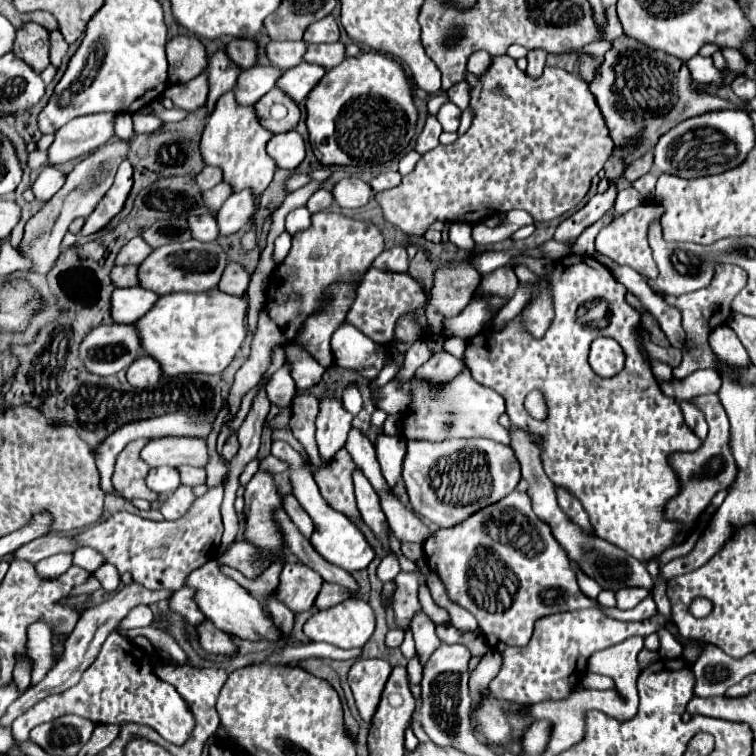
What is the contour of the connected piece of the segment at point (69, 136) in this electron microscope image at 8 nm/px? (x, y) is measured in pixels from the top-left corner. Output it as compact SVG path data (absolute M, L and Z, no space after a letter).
M95 113L63 125L49 147L49 163L67 163L103 147L113 137L113 117L113 113Z

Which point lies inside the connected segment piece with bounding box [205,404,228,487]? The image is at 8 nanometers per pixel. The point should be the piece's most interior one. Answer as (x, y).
(216, 468)

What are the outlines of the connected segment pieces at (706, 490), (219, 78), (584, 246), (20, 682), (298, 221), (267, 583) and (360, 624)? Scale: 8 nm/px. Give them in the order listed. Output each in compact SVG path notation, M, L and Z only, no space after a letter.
M717 395L695 397L695 399L691 399L691 403L695 403L701 411L705 411L705 419L709 423L709 433L707 433L707 439L701 445L701 449L697 449L695 453L669 457L669 463L673 465L673 469L679 475L679 481L681 481L681 493L667 503L667 517L685 523L685 531L679 535L679 541L683 541L685 535L689 533L689 529L695 527L695 523L705 513L713 495L721 489L727 489L737 475L737 463L735 463L731 447L729 447L729 439L731 439L729 419L725 415L725 409L721 407L719 397Z
M225 47L209 57L209 99L207 99L209 111L213 111L217 99L225 91L231 91L235 87L239 75L241 69L229 59Z
M605 214L601 219L593 223L593 225L575 241L573 251L575 251L575 253L583 253L583 255L593 255L593 251L595 251L595 245L593 245L593 243L595 243L595 237L597 237L599 229L606 227L610 223L610 220L613 221L615 217L615 214Z
M18 658L13 671L13 682L17 685L19 693L23 694L30 686L31 665L24 659Z
M299 207L287 215L287 231L291 237L299 231L309 229L309 225L311 225L311 213L307 211L307 207Z
M274 562L257 579L247 579L241 572L226 565L220 565L221 572L229 575L241 586L245 587L253 597L255 597L265 614L269 617L269 612L265 607L265 599L269 593L273 592L279 583L279 576L283 568L283 563Z
M351 597L345 603L339 603L335 607L329 607L325 611L317 611L315 615L311 615L307 619L307 623L303 625L303 631L311 641L325 641L325 643L331 643L341 649L363 647L375 631L375 615L373 615L373 609L369 607L369 603Z

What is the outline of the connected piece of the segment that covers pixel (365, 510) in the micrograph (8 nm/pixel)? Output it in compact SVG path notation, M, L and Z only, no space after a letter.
M361 469L353 471L353 485L355 485L355 497L357 497L357 509L365 523L373 529L373 533L383 541L385 549L389 549L387 539L387 519L379 507L379 497L371 489L371 483L363 477Z

